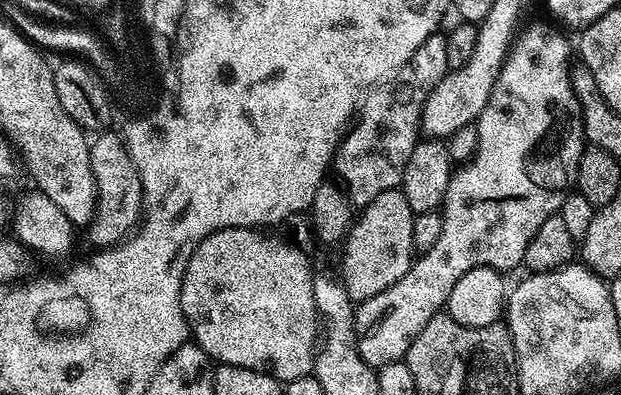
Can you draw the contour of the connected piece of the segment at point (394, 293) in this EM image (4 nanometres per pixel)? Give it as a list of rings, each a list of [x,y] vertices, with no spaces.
[[[531,27],[515,41],[503,67],[499,70],[493,93],[477,120],[479,148],[468,167],[452,174],[444,193],[441,210],[445,229],[433,249],[422,252],[389,289],[362,300],[355,309],[355,348],[370,367],[376,369],[400,362],[417,333],[429,323],[429,317],[440,314],[453,293],[453,285],[469,269],[491,267],[508,273],[522,264],[525,248],[533,233],[549,216],[556,214],[564,195],[572,190],[577,161],[585,146],[583,129],[575,128],[571,113],[577,104],[573,81],[567,77],[567,43],[559,35],[550,35],[543,27]]]

